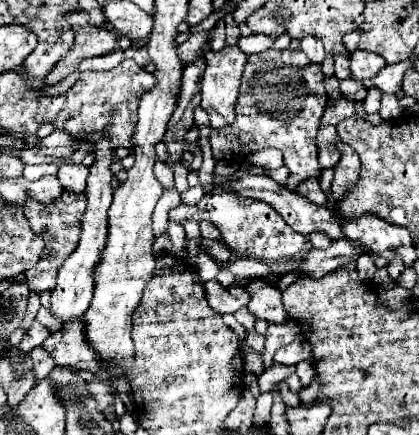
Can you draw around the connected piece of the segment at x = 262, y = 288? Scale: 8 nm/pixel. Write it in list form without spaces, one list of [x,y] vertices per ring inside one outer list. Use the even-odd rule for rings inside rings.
[[[250,281],[250,285],[246,285],[250,301],[248,301],[248,309],[254,317],[272,321],[272,323],[284,323],[286,321],[286,311],[282,305],[282,297],[280,291],[266,283],[266,281]]]

